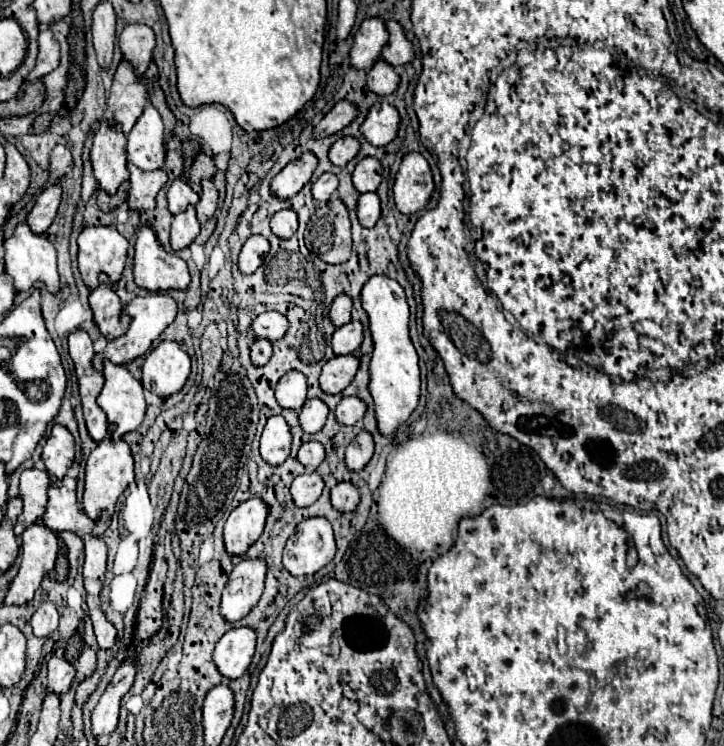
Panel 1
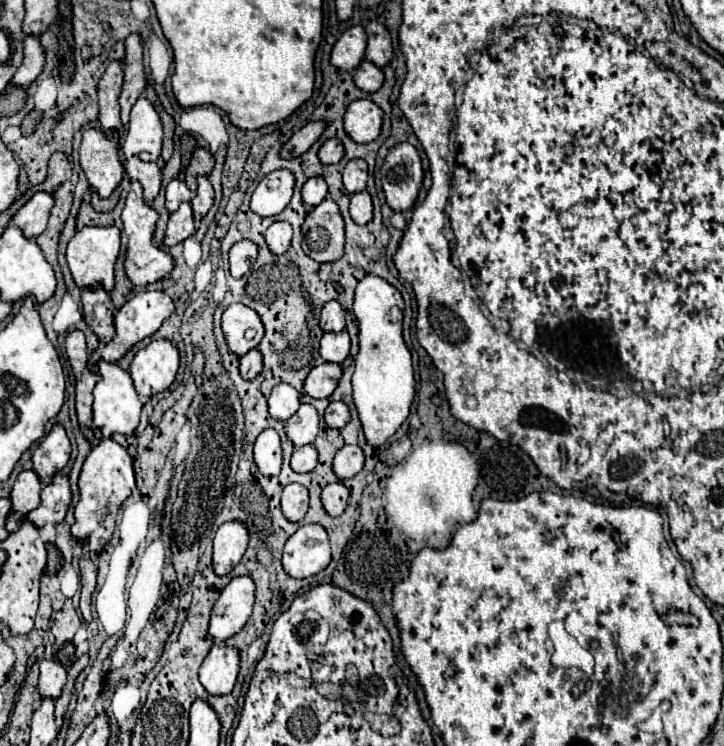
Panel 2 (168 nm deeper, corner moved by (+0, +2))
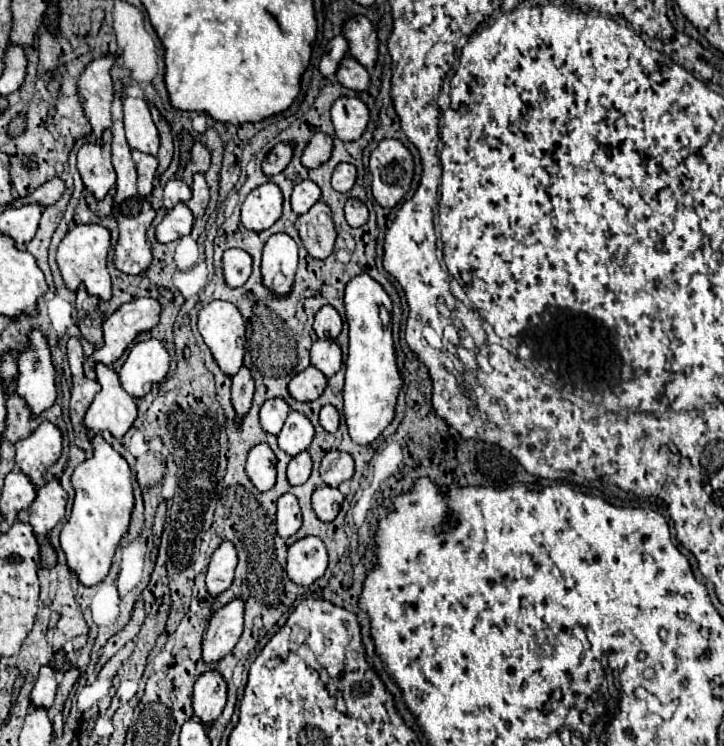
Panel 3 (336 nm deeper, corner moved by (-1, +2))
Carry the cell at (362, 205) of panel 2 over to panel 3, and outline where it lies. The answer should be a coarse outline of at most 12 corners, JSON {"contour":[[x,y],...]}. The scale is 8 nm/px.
{"contour":[[347,199],[345,219],[351,227],[367,223],[367,207]]}

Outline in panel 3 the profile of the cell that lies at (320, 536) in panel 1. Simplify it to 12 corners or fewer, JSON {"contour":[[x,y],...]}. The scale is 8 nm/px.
{"contour":[[305,537],[287,551],[287,575],[311,585],[327,569],[319,537]]}

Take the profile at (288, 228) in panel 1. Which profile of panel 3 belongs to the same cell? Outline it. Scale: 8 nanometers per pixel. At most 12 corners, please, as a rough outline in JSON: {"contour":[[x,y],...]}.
{"contour":[[271,235],[263,249],[263,285],[289,295],[297,271],[297,243]]}

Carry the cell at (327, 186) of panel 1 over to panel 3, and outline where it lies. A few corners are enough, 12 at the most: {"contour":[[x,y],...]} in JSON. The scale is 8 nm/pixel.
{"contour":[[313,181],[293,187],[291,209],[297,215],[309,211],[321,197]]}

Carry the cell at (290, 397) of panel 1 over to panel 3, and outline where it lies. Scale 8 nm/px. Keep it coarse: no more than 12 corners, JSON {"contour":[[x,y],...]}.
{"contour":[[267,399],[259,411],[263,431],[277,435],[289,415],[283,399]]}

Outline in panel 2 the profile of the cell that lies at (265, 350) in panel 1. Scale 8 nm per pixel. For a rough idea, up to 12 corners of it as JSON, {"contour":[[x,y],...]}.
{"contour":[[260,349],[240,357],[240,375],[254,379],[262,371]]}

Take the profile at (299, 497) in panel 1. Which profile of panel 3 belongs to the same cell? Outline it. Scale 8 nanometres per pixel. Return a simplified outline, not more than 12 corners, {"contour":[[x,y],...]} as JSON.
{"contour":[[295,495],[277,501],[275,527],[291,537],[301,527],[301,509]]}

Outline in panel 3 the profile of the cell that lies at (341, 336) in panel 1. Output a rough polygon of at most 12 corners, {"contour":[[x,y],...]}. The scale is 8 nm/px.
{"contour":[[331,339],[315,341],[311,365],[325,377],[341,367],[341,347]]}

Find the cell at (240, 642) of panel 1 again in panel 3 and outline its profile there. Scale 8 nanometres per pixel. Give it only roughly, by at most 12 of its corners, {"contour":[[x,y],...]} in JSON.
{"contour":[[205,671],[193,689],[193,717],[205,727],[219,719],[227,683]]}

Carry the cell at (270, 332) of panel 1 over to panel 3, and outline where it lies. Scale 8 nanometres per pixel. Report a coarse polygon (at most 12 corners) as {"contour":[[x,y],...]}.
{"contour":[[227,301],[199,311],[197,329],[233,377],[245,355],[245,319]]}

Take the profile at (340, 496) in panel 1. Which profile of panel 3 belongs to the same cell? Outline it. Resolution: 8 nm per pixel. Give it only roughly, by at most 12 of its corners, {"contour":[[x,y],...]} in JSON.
{"contour":[[315,489],[311,507],[325,523],[337,517],[343,495],[339,489]]}

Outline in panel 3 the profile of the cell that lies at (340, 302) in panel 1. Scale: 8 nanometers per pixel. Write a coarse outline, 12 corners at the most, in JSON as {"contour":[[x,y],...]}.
{"contour":[[321,307],[313,329],[319,339],[337,339],[343,321],[335,307]]}

